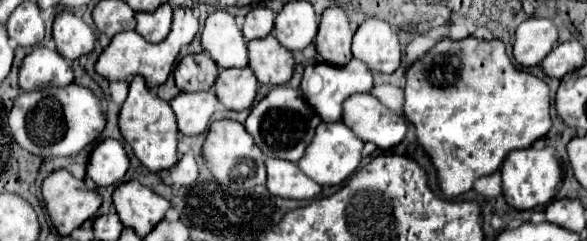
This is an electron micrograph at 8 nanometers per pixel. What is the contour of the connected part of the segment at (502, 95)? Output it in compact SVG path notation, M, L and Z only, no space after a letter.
M442 40L424 58L406 72L406 104L404 116L416 128L416 138L436 168L440 190L446 198L460 196L472 188L472 182L500 170L504 158L512 150L530 148L538 138L546 136L550 120L550 90L544 80L514 66L500 40Z

